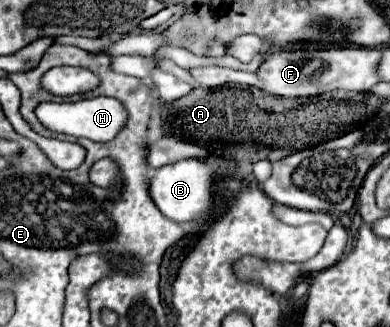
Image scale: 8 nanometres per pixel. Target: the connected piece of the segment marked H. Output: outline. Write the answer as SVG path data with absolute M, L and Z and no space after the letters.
M92 97L92 99L82 99L78 103L64 103L64 105L42 102L37 106L35 113L45 127L56 133L86 137L86 139L100 141L100 143L112 141L124 129L126 121L128 121L128 111L114 97Z

